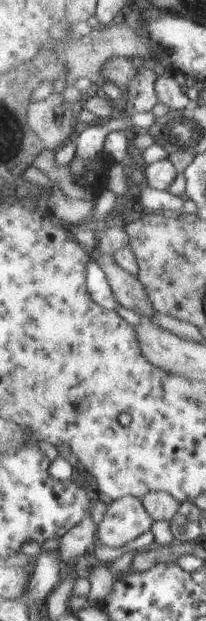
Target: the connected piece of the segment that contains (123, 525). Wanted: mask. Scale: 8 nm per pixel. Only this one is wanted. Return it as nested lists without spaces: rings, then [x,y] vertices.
[[[123,496],[108,502],[107,510],[98,525],[98,539],[110,547],[123,547],[147,533],[153,522],[154,519],[140,498]]]

